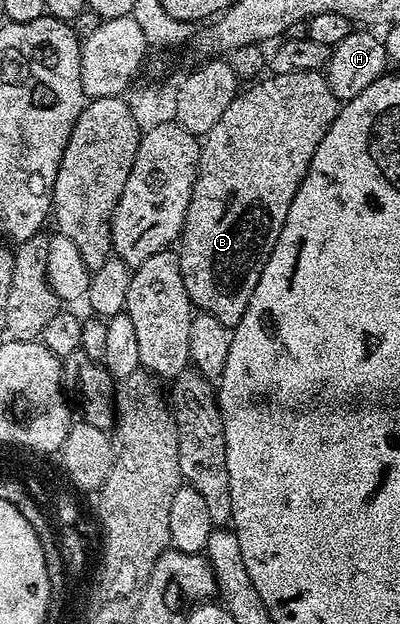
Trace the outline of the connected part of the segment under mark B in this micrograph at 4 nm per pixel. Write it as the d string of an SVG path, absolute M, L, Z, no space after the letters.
M317 70L270 74L266 76L263 82L260 81L247 85L245 89L237 93L228 108L225 109L220 120L201 139L198 151L198 175L194 181L188 212L182 225L180 245L176 250L180 260L180 272L184 276L184 288L188 288L188 296L191 303L199 311L216 316L216 320L220 320L220 324L231 328L242 319L244 308L248 308L248 300L252 300L252 292L256 292L256 284L260 280L260 272L264 272L264 264L268 264L268 256L272 256L272 252L276 248L276 240L280 236L280 228L284 228L284 220L288 220L288 208L292 208L292 200L312 164L312 156L316 156L316 148L320 148L320 140L324 140L328 128L332 128L332 120L336 120L340 109L340 101L333 94L332 88L326 83L325 73Z

